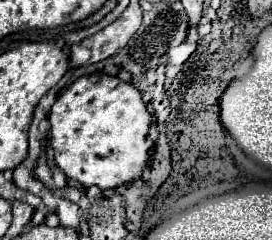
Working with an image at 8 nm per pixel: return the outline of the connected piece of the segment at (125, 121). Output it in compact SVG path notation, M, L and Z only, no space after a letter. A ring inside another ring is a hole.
M108 74L80 76L58 96L48 114L54 162L70 180L80 182L86 188L98 186L100 190L106 190L128 184L140 178L148 164L150 142L146 138L150 118L142 94L134 84Z

